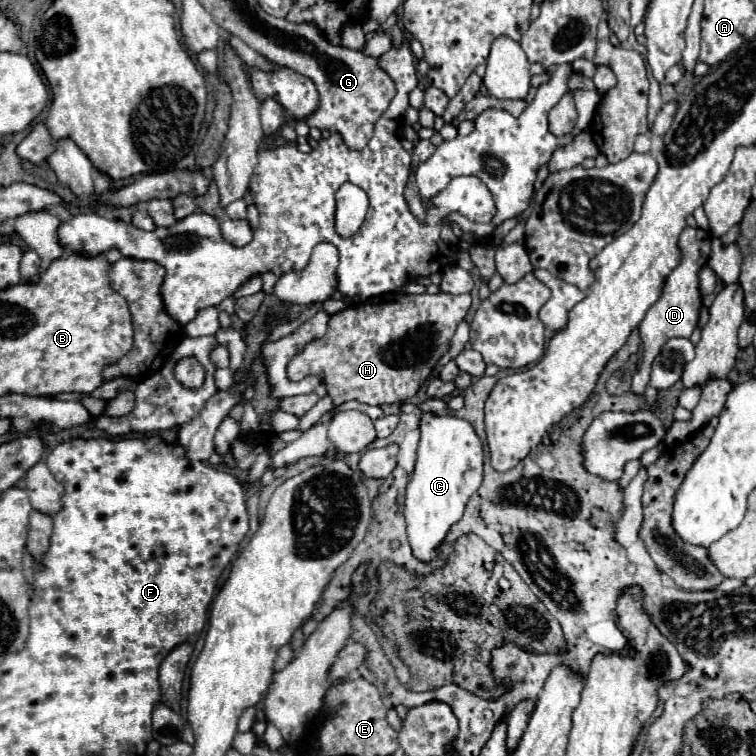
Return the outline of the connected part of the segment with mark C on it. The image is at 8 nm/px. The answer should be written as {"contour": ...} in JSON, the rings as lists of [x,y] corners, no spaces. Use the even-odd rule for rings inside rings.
{"contour":[[[425,413],[421,419],[421,441],[417,449],[417,463],[407,485],[405,519],[407,537],[413,555],[429,563],[449,533],[449,529],[463,517],[469,497],[479,489],[483,479],[483,443],[473,431],[471,423],[453,415],[437,417]]]}

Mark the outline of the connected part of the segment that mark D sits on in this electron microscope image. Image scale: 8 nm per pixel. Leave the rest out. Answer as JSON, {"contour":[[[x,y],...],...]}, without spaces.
{"contour":[[[685,227],[683,233],[679,235],[679,251],[681,251],[681,261],[679,265],[665,277],[661,297],[657,303],[647,311],[645,319],[639,323],[639,333],[643,341],[643,361],[633,377],[633,393],[643,393],[647,383],[649,383],[649,371],[651,363],[661,351],[661,347],[673,339],[673,337],[685,337],[689,339],[693,329],[697,327],[699,321],[699,311],[701,311],[701,293],[699,293],[699,269],[707,263],[711,255],[711,235],[699,227]]]}

